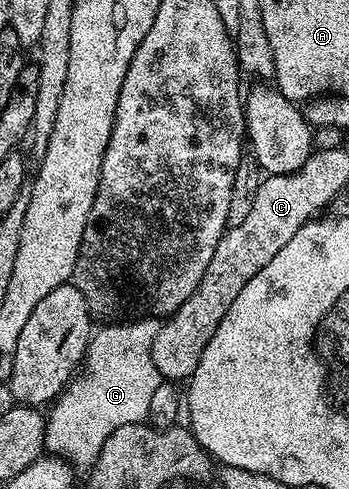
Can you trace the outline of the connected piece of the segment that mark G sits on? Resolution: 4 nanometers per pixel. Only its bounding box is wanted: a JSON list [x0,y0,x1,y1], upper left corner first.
[46,316,161,471]

